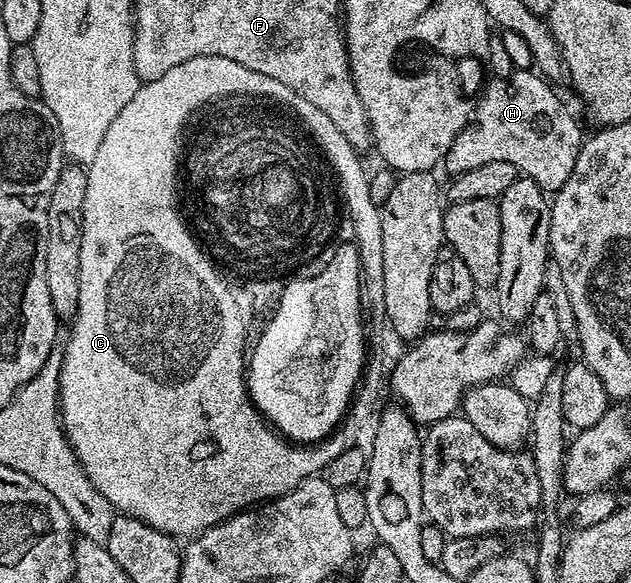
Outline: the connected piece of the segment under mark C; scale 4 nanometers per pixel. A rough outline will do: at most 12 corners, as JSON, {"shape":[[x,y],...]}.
{"shape":[[260,71],[139,84],[86,169],[58,408],[115,511],[175,539],[359,444],[291,443],[170,209],[174,136]]}

